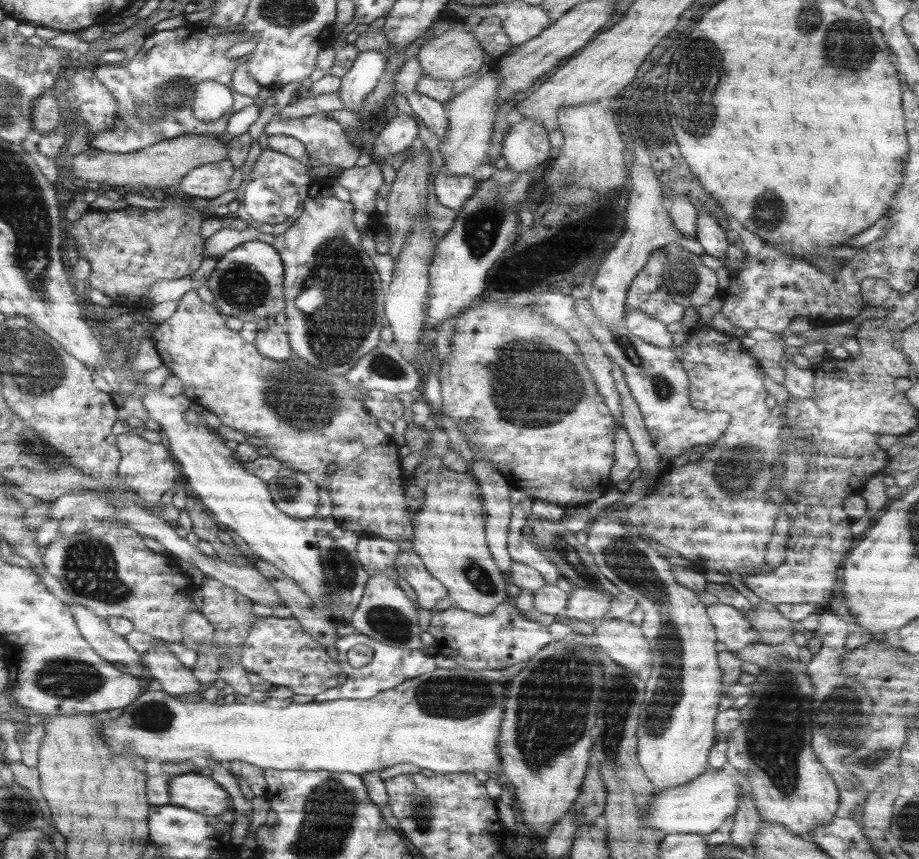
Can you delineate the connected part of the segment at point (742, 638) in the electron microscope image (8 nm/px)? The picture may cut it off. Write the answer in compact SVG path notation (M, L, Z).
M719 602L707 606L707 613L715 628L717 640L726 644L726 651L735 654L741 648L759 642L757 632L744 618L743 611Z

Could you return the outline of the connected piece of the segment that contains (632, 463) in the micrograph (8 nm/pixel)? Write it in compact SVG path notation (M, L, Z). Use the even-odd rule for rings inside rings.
M618 423L614 434L614 466L610 480L618 484L618 488L627 484L630 473L638 466L638 457L633 449L631 438L624 432L624 427Z

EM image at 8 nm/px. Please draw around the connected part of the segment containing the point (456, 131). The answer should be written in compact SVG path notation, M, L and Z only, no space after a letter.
M487 71L475 82L466 91L456 97L452 96L445 104L449 131L446 141L440 143L439 150L445 161L444 167L450 174L456 176L470 176L479 165L489 162L488 149L491 143L493 122L498 104L502 104L497 100L499 76L495 71Z

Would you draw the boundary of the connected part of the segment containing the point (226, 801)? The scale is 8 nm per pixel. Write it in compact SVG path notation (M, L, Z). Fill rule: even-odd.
M210 773L208 776L204 776L204 774L182 774L182 776L174 776L174 778L170 778L169 780L169 800L172 804L176 804L176 806L182 806L182 808L187 809L187 811L198 812L198 814L202 814L204 816L218 816L218 814L224 814L224 812L228 812L228 809L234 808L232 807L232 801L230 796L224 788L218 783L216 783Z

